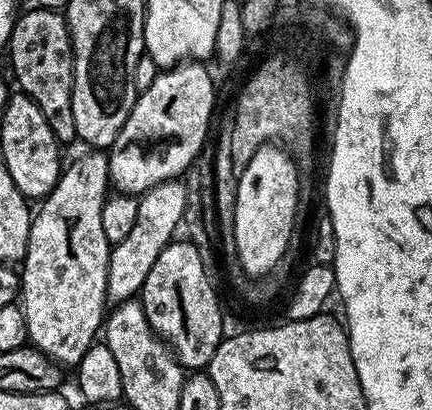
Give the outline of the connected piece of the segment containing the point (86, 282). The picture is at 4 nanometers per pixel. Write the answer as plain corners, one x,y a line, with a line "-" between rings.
103,151
83,152
87,153
81,154
72,165
70,162
60,173
51,194
42,198
40,205
43,206
34,210
27,253
21,262
21,308
27,320
27,340
60,367
78,366
85,351
96,340
95,332
98,329
100,332
104,324
103,305
108,304
107,276
113,247
109,239
105,239
105,227
101,227
101,211
111,185
108,154

